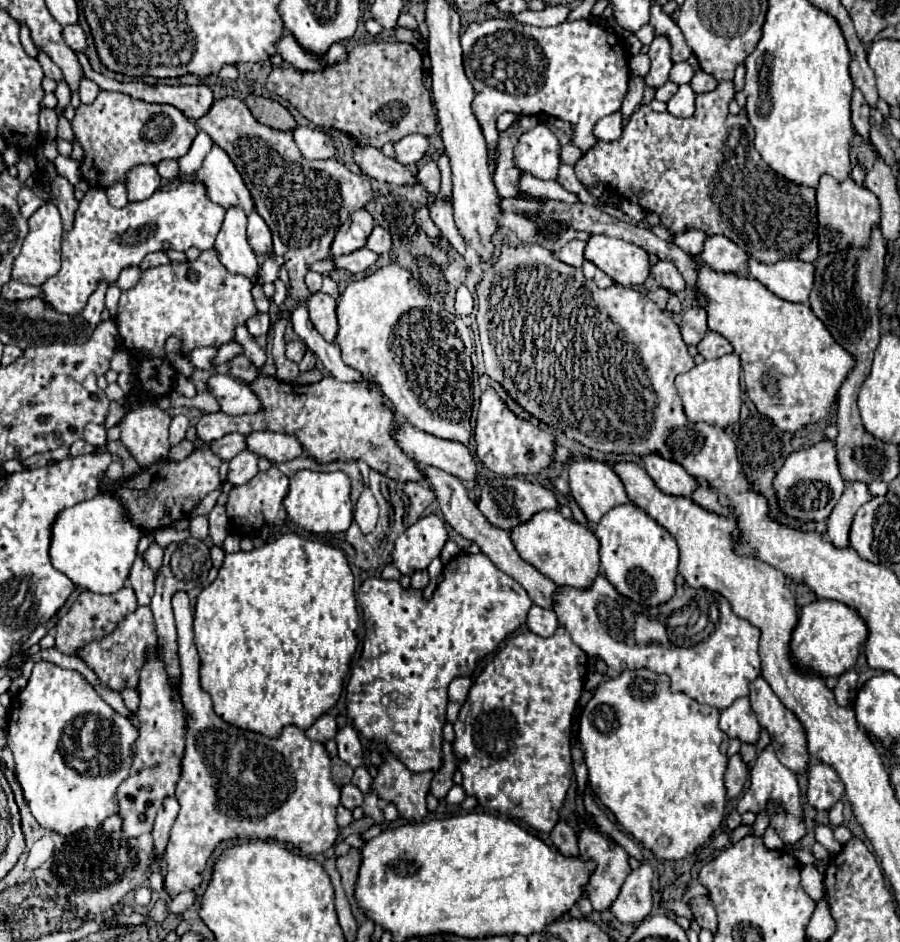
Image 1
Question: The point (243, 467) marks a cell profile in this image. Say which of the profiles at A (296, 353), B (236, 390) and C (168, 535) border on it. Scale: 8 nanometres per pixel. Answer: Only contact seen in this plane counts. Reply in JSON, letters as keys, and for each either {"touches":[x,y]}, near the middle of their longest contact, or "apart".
{"A":"apart","B":"apart","C":"apart"}

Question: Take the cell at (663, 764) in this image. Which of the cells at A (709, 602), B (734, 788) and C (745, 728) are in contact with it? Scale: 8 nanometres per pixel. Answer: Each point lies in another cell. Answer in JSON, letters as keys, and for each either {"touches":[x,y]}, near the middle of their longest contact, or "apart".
{"A":{"touches":[669,685]},"B":{"touches":[724,779]},"C":{"touches":[720,728]}}

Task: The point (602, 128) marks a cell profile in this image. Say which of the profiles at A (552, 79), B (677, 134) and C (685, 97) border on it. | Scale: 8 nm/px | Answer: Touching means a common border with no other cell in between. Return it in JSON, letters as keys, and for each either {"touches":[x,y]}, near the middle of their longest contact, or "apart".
{"A":{"touches":[607,115]},"B":{"touches":[611,139]},"C":"apart"}

